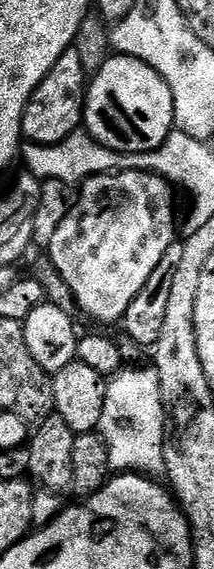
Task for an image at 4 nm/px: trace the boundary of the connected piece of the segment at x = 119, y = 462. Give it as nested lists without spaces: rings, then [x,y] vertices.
[[[125,367],[106,384],[103,415],[97,429],[101,440],[105,442],[110,470],[139,473],[150,479],[160,478],[165,473],[165,412],[156,369]]]

